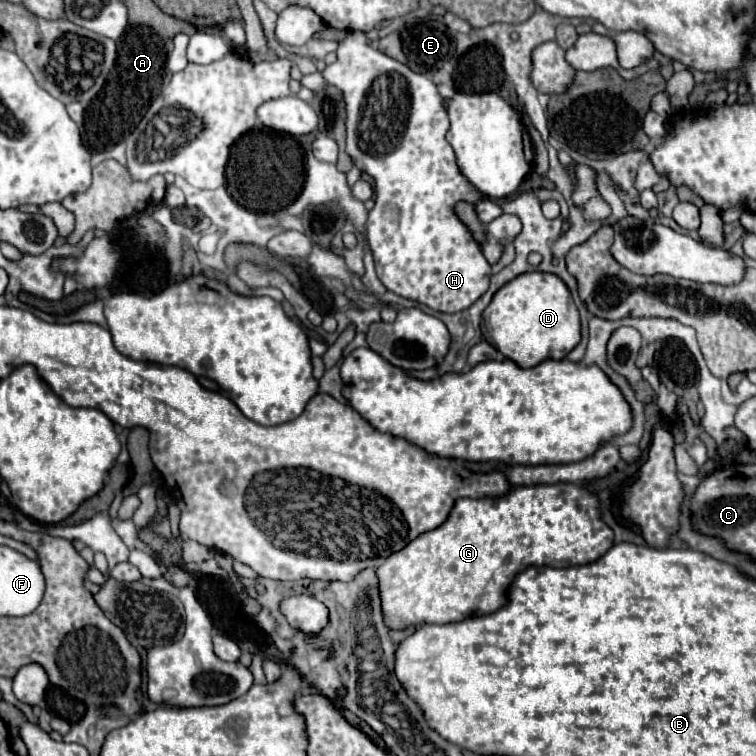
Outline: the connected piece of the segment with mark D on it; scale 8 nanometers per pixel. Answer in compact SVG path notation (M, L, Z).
M528 272L504 284L482 314L482 334L520 368L534 368L546 358L566 358L580 342L580 316L566 284L546 272Z

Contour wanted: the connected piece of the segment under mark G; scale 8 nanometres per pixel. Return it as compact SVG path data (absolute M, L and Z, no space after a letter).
M558 482L536 486L510 486L508 496L458 498L450 516L438 528L420 534L402 550L388 556L378 568L384 620L390 628L406 624L448 624L468 616L490 614L506 602L510 578L528 566L568 568L602 558L614 544L612 528L600 518L600 500L584 484Z

